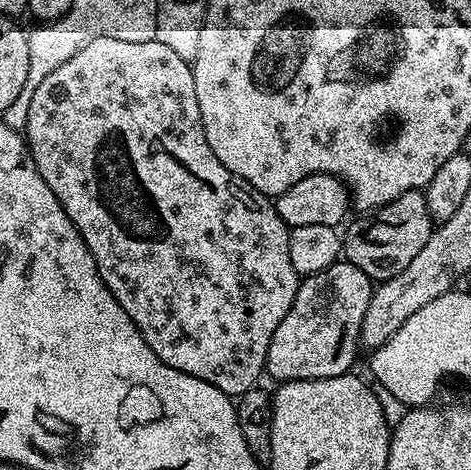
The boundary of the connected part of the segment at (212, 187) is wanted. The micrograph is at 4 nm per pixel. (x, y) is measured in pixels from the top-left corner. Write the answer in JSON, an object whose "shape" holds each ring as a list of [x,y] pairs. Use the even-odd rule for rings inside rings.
{"shape":[[[108,37],[89,40],[89,44],[69,56],[61,68],[49,72],[49,76],[41,80],[37,92],[33,92],[33,100],[29,100],[25,141],[33,156],[33,164],[37,164],[37,172],[41,172],[41,180],[49,184],[61,208],[65,208],[69,220],[73,220],[81,232],[81,240],[85,240],[101,280],[109,292],[113,292],[117,304],[129,312],[129,320],[137,324],[141,336],[145,336],[145,344],[149,344],[149,348],[153,348],[153,352],[157,352],[169,368],[197,376],[197,380],[205,380],[205,384],[213,384],[213,388],[221,388],[221,392],[238,396],[256,389],[258,382],[255,381],[265,374],[273,332],[277,332],[277,324],[285,320],[297,296],[301,276],[293,268],[293,260],[289,260],[291,227],[281,220],[274,201],[229,172],[229,168],[213,156],[213,148],[209,148],[209,140],[205,140],[201,108],[197,108],[197,87],[193,85],[191,63],[181,60],[177,52],[157,41],[132,44],[130,40],[112,40]]]}

